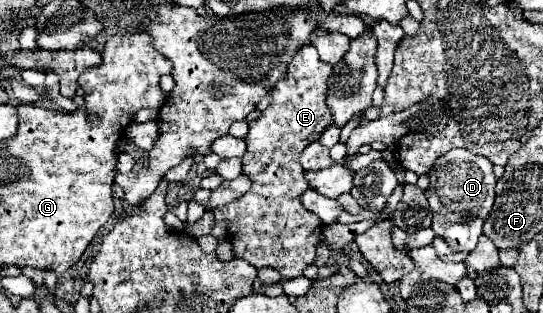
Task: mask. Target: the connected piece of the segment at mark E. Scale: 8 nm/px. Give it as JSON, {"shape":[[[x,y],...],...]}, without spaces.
{"shape":[[[312,44],[298,50],[288,66],[286,78],[282,78],[272,90],[272,104],[260,118],[250,122],[250,132],[244,138],[248,150],[242,164],[246,164],[244,174],[252,176],[250,192],[224,208],[212,210],[216,222],[226,222],[234,258],[242,258],[258,270],[275,268],[283,280],[302,275],[306,266],[314,264],[316,246],[322,236],[322,222],[300,202],[302,192],[310,188],[300,166],[300,154],[332,124],[326,106],[330,74],[332,66],[318,58]]]}

